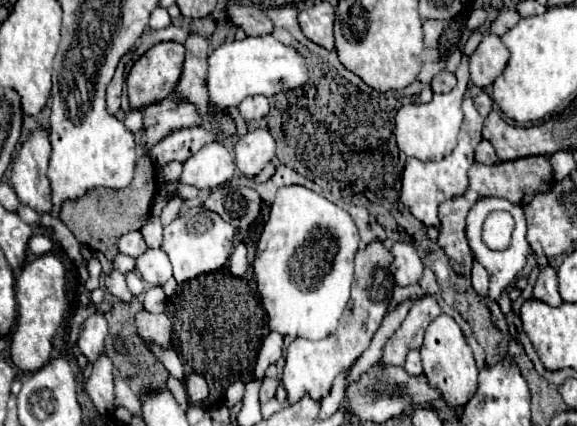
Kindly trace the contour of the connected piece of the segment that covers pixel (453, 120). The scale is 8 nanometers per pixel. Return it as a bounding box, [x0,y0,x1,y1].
[395,53,469,161]

